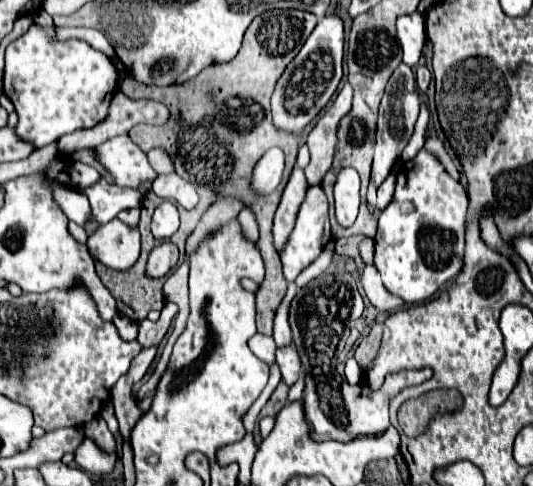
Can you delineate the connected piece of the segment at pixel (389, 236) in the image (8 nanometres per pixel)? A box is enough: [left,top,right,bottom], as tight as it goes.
[375,149,465,305]

